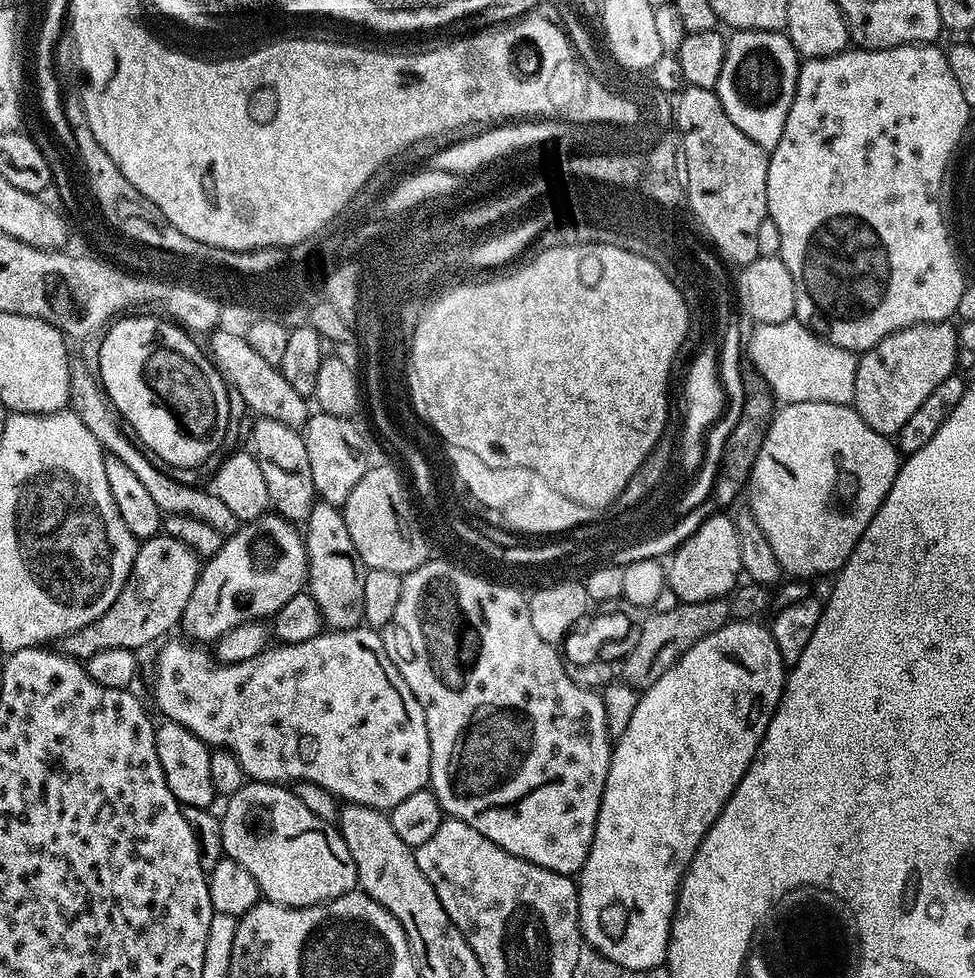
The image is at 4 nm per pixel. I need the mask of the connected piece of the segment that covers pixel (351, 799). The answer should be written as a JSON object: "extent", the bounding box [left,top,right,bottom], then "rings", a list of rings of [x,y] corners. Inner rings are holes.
{"extent":[152,626,430,810],"rings":[[[359,626],[352,629],[324,630],[308,641],[297,644],[277,643],[259,652],[254,658],[246,658],[237,664],[221,664],[211,651],[208,652],[203,643],[191,639],[172,640],[168,638],[159,645],[160,653],[156,656],[156,677],[152,680],[152,696],[156,699],[156,708],[164,715],[165,721],[186,726],[204,744],[213,749],[228,749],[236,756],[245,777],[252,782],[289,782],[304,781],[317,783],[333,793],[341,801],[349,804],[361,804],[381,810],[390,810],[402,802],[402,798],[410,798],[410,794],[423,792],[429,787],[430,774],[430,734],[426,730],[426,714],[414,698],[410,686],[406,686],[406,678],[394,666],[384,645],[383,635],[377,629]]]}

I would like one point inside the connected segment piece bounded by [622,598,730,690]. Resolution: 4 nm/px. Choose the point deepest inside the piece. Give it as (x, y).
(664, 636)

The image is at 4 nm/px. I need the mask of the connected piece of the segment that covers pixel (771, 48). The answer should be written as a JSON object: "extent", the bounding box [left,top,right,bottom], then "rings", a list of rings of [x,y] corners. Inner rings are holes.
{"extent":[714,31,802,149],"rings":[[[733,31],[727,37],[726,58],[722,74],[714,89],[716,97],[728,112],[728,117],[762,149],[778,146],[786,126],[786,114],[794,102],[796,83],[802,63],[792,40],[783,31]]]}

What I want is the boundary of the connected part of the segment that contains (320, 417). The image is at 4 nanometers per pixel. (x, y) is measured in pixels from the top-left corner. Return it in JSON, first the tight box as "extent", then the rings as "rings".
{"extent":[302,410,370,506],"rings":[[[316,410],[309,415],[308,422],[302,429],[306,454],[310,457],[310,474],[314,478],[316,495],[321,501],[337,506],[342,506],[346,502],[350,490],[358,486],[362,474],[366,474],[370,466],[367,451],[360,440],[364,433],[356,435],[345,421],[342,416]]]}

